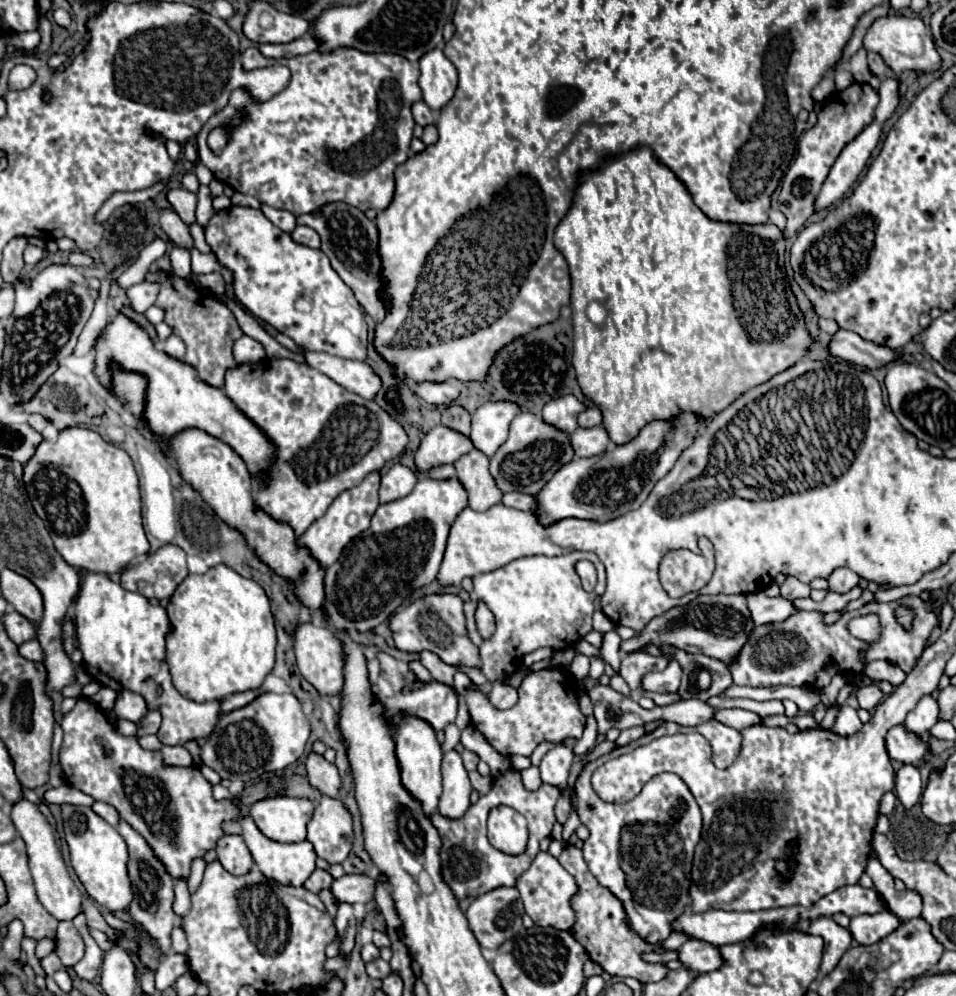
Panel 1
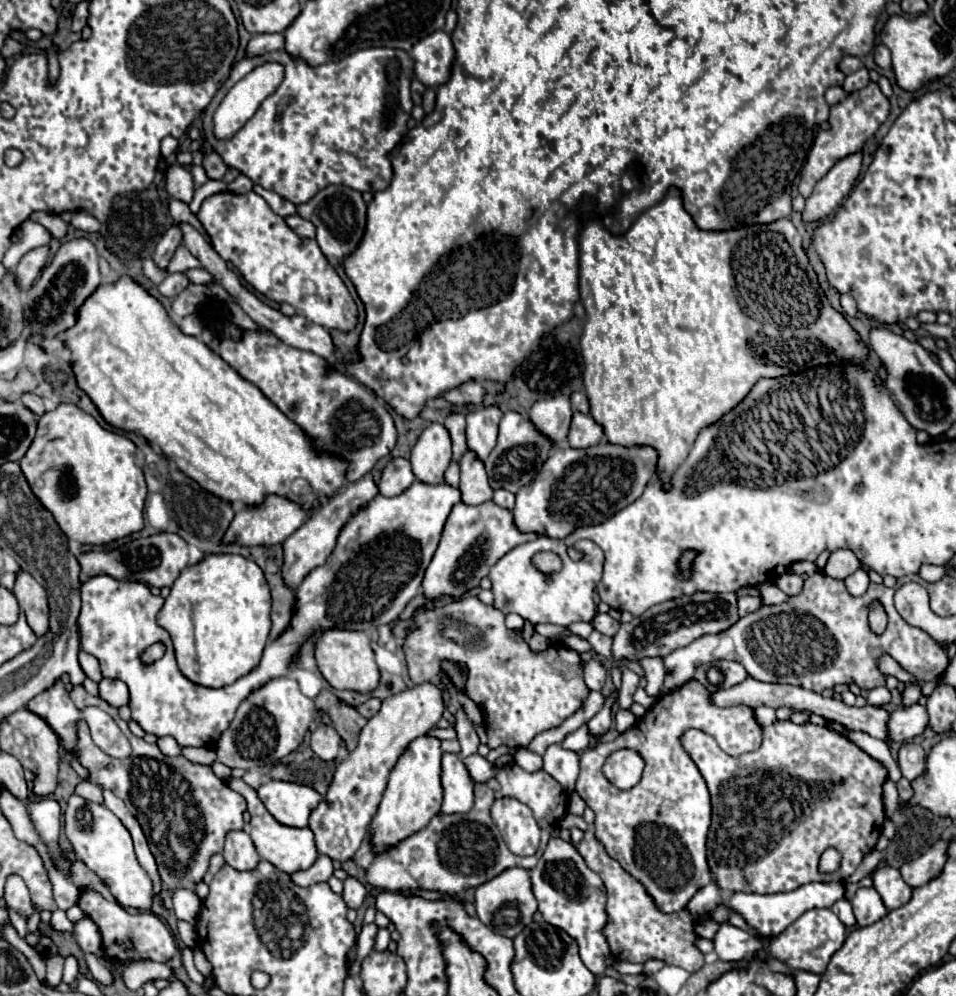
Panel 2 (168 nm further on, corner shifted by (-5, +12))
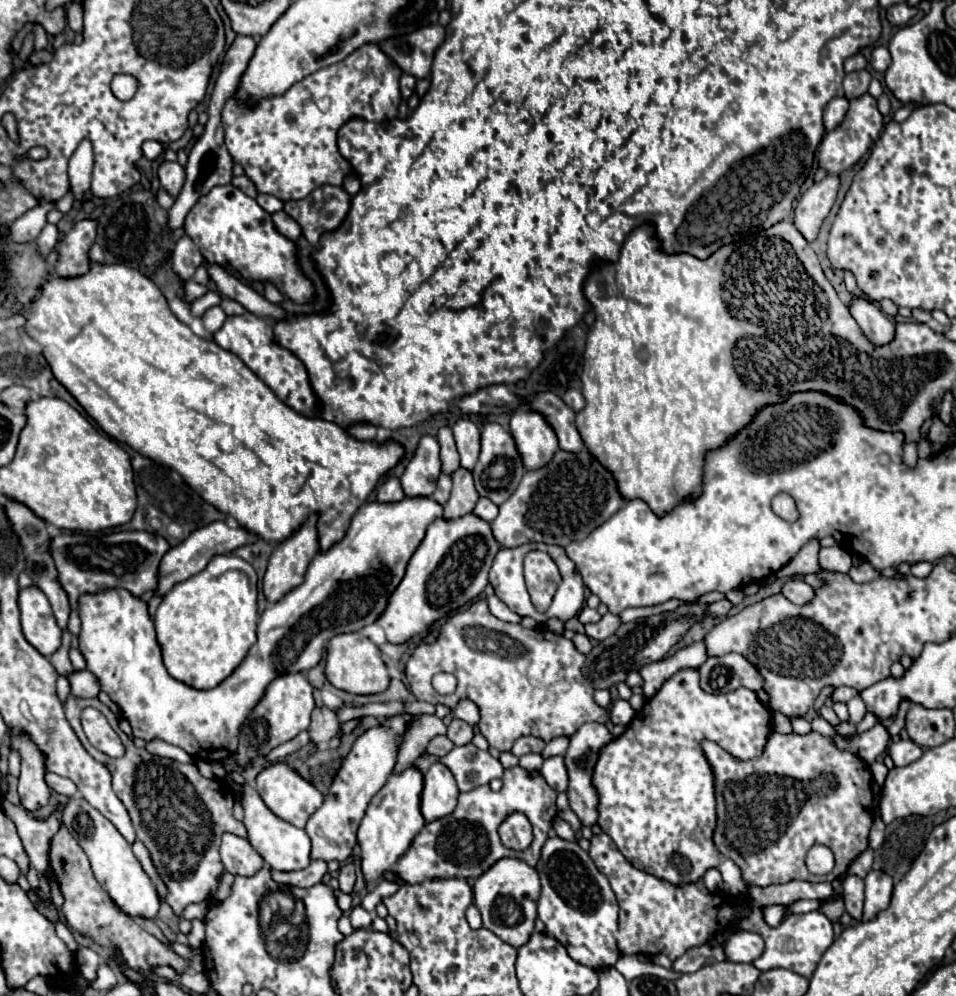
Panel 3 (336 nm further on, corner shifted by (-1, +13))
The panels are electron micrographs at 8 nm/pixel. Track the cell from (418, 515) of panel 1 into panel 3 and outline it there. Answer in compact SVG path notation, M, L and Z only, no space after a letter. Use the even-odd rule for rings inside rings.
M405 496L401 502L365 502L365 504L361 504L361 508L359 508L359 510L355 512L355 516L351 518L345 536L343 536L339 542L335 542L329 550L319 550L319 552L317 552L317 556L315 556L313 562L309 564L309 570L307 570L307 574L305 574L303 584L297 586L297 588L293 588L291 592L287 592L287 594L283 596L283 600L277 600L275 604L269 604L269 606L267 606L267 610L261 614L259 626L257 626L257 644L249 650L249 654L247 654L247 658L241 662L241 666L239 666L229 678L225 678L219 686L215 686L215 688L211 688L211 690L197 690L197 688L191 688L191 686L187 686L187 684L175 680L175 678L167 672L167 668L165 668L165 664L163 664L161 646L157 644L157 636L155 636L155 628L153 628L153 618L149 616L149 610L147 610L147 602L143 602L141 598L133 596L133 594L131 594L129 590L125 590L125 588L107 588L107 590L103 590L103 592L97 592L97 594L83 594L83 596L79 598L79 606L77 606L79 618L81 618L79 650L81 650L81 654L83 654L85 660L87 660L87 668L89 668L89 670L97 676L97 680L101 682L101 688L111 696L113 702L117 702L117 704L121 706L123 714L127 716L127 720L129 720L129 724L131 724L131 728L133 728L133 736L143 738L143 740L153 740L153 738L165 740L165 742L169 742L169 744L173 744L173 746L183 748L183 750L189 752L193 758L205 758L205 760L229 758L229 756L235 752L235 748L237 748L237 734L239 734L241 724L245 722L245 718L249 716L249 712L253 710L253 706L261 700L261 696L263 696L263 692L265 692L265 688L267 688L267 684L269 684L271 680L275 680L275 678L281 676L281 674L305 672L305 670L313 668L313 666L321 660L325 642L327 642L331 636L341 634L341 632L357 632L357 630L361 630L361 628L365 628L365 626L377 622L377 618L381 616L381 612L385 612L385 608L387 608L387 604L389 604L389 596L395 592L397 584L401 584L401 580L403 580L403 576L405 576L405 568L407 568L407 564L409 564L413 552L417 550L417 544L421 544L421 540L425 538L427 526L429 526L437 516L443 516L443 506L437 504L433 498L427 498L427 496L415 496L415 498Z

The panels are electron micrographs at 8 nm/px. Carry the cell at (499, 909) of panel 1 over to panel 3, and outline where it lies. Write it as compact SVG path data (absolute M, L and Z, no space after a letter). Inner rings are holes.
M501 858L473 884L473 900L481 912L483 926L515 948L523 946L533 932L539 892L541 892L541 884L537 872L531 866L527 866L523 860L515 860L515 858Z

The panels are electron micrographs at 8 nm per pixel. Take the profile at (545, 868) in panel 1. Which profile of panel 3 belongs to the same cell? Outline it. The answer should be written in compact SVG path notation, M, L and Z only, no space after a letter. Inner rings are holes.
M555 836L545 842L535 870L541 878L537 914L545 922L547 932L567 948L575 962L593 970L615 966L619 960L619 948L615 940L619 906L607 878L597 870L589 854L581 850L577 842Z

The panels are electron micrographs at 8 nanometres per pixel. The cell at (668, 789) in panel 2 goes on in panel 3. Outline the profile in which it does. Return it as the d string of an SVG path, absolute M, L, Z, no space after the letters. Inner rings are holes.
M693 668L679 670L659 692L635 714L627 730L599 750L593 768L593 788L597 790L597 824L617 844L619 852L639 870L645 870L673 886L693 884L703 878L709 868L719 866L721 854L713 846L715 828L715 790L713 772L705 760L699 742L709 738L739 760L757 758L771 732L771 710L763 706L749 688L729 694L707 694L699 686L699 672Z

